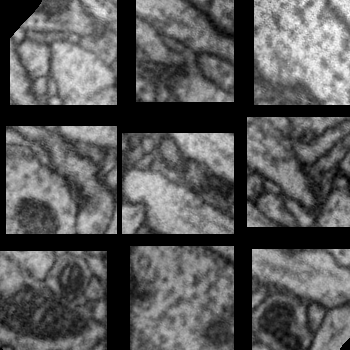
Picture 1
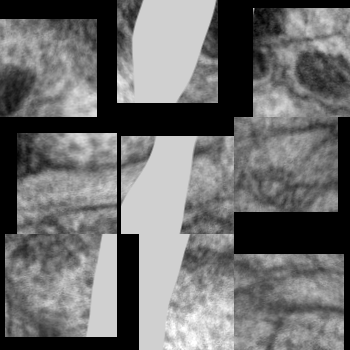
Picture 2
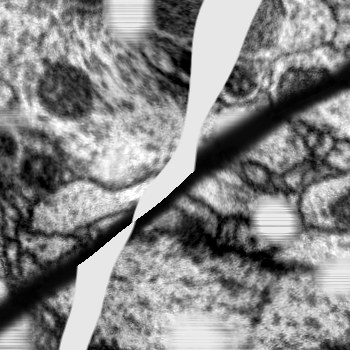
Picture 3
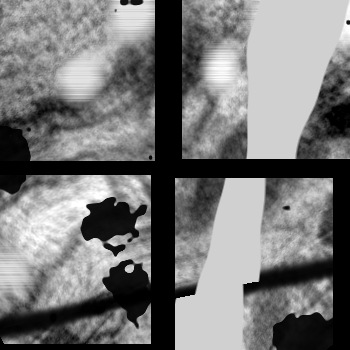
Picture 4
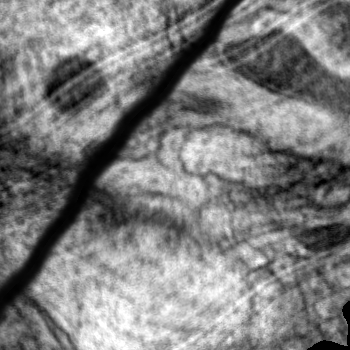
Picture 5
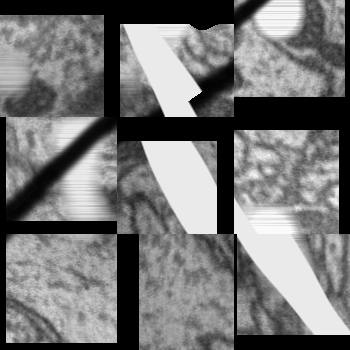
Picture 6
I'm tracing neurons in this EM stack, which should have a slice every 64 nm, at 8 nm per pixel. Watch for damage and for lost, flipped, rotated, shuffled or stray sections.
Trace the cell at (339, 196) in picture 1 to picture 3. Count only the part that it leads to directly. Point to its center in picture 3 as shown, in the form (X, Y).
(45, 250)

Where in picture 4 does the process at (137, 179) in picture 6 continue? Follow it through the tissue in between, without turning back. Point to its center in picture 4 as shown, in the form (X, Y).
(32, 227)

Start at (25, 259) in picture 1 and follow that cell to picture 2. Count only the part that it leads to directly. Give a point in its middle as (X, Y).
(340, 75)

